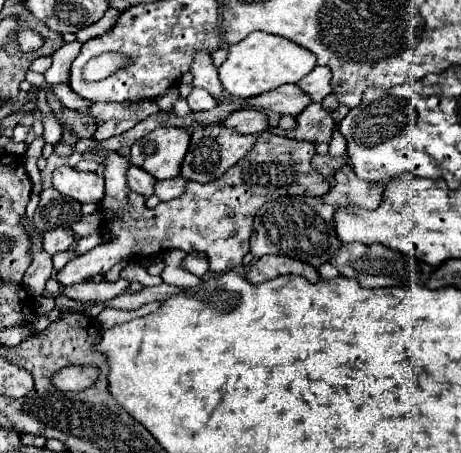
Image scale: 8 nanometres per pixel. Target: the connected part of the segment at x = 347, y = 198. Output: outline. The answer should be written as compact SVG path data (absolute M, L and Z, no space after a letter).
M350 164L342 166L334 174L336 184L330 188L328 194L324 194L324 202L330 206L360 206L364 210L374 210L380 206L384 196L384 184L380 182L364 182L360 180Z

